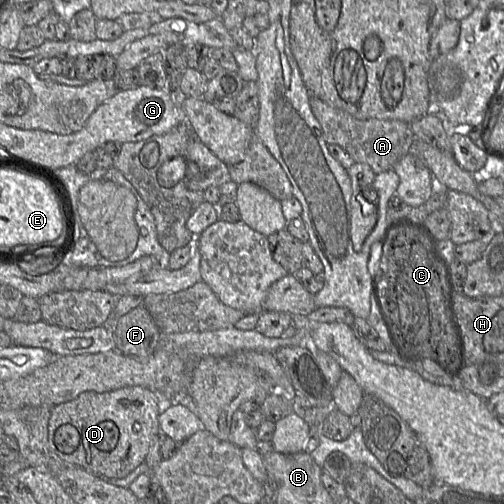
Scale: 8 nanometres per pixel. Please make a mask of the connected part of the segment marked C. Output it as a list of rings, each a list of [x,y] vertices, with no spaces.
[[[408,225],[392,229],[379,257],[376,274],[383,310],[402,351],[417,360],[437,361],[453,374],[459,374],[465,362],[453,312],[453,284],[432,255],[429,239]]]

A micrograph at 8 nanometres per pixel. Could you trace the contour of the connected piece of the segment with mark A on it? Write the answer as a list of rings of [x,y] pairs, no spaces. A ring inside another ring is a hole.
[[[310,97],[311,110],[321,125],[328,144],[342,147],[355,163],[368,165],[375,174],[391,170],[408,153],[414,151],[414,133],[410,124],[400,120],[357,119],[350,113]]]

